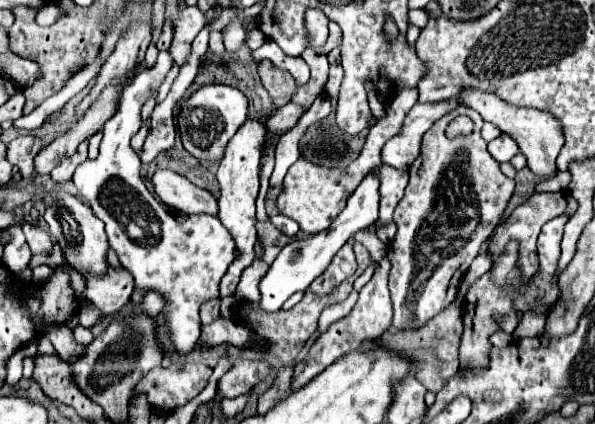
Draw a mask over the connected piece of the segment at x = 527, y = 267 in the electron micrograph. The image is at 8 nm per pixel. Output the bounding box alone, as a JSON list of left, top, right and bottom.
[488,193,566,283]

